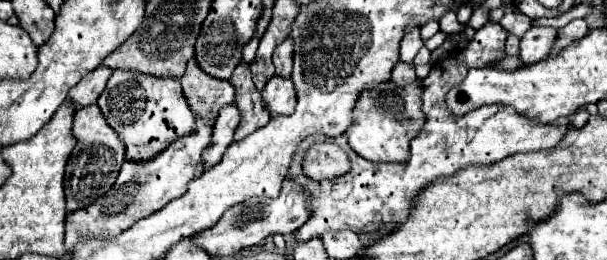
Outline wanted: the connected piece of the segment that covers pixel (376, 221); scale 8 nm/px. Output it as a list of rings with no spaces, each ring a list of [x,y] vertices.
[[[489,21],[475,33],[475,37],[467,43],[465,49],[455,49],[453,53],[449,53],[447,59],[431,67],[429,75],[423,79],[423,97],[421,97],[425,125],[410,143],[409,163],[403,165],[371,163],[349,149],[349,143],[343,133],[331,141],[349,151],[351,171],[333,181],[313,181],[305,177],[301,171],[301,161],[305,157],[307,147],[317,143],[317,141],[309,141],[307,137],[307,141],[301,147],[297,147],[297,153],[293,155],[287,173],[287,179],[297,181],[305,189],[309,201],[309,213],[311,213],[309,221],[295,231],[295,239],[299,243],[307,243],[309,239],[321,237],[327,231],[349,229],[353,233],[375,233],[387,223],[395,223],[395,225],[405,223],[407,217],[411,215],[417,195],[425,187],[429,187],[429,183],[449,177],[469,165],[493,165],[515,153],[529,153],[529,151],[557,147],[561,137],[569,129],[569,117],[561,117],[553,123],[539,123],[519,115],[513,107],[507,105],[481,105],[481,109],[473,109],[465,113],[465,117],[455,117],[449,113],[445,105],[445,97],[449,89],[459,85],[469,69],[493,67],[495,61],[501,61],[505,57],[507,35],[509,33],[499,23]]]

